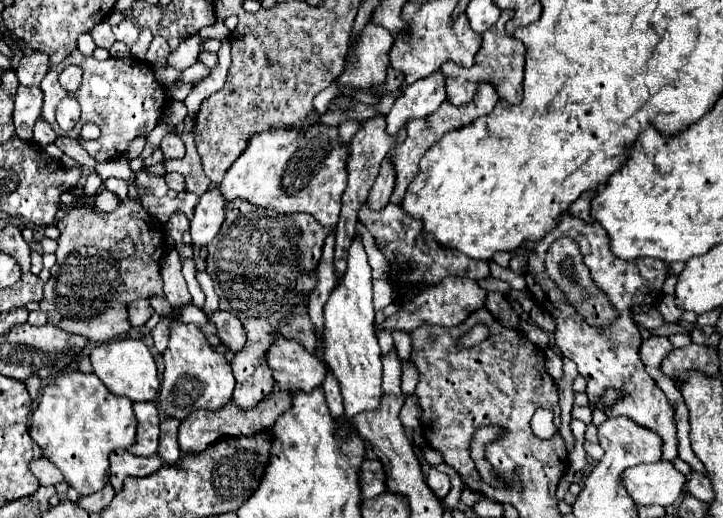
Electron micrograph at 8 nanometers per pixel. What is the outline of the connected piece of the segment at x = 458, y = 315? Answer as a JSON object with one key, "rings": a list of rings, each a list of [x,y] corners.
{"rings":[[[443,278],[439,284],[435,286],[429,286],[425,288],[421,294],[417,294],[409,304],[401,306],[399,312],[395,316],[389,316],[385,318],[377,328],[377,330],[387,330],[387,332],[395,332],[395,330],[401,330],[401,332],[415,332],[417,328],[421,326],[445,326],[445,328],[451,328],[451,326],[457,326],[461,324],[473,310],[483,307],[485,304],[485,296],[487,292],[475,282],[475,280],[467,280],[467,278]]]}

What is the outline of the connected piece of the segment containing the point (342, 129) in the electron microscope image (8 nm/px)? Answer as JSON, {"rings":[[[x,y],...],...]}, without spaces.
{"rings":[[[343,122],[339,124],[339,136],[343,144],[349,144],[349,140],[353,138],[353,134],[359,130],[359,122]]]}

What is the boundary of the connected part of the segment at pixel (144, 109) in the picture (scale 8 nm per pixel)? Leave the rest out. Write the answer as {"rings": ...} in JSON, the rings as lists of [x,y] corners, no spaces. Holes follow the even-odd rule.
{"rings":[[[73,50],[67,56],[67,62],[61,62],[59,66],[53,66],[51,72],[45,76],[45,84],[53,84],[53,100],[45,98],[43,118],[53,126],[53,130],[59,136],[79,138],[79,132],[81,132],[83,124],[87,124],[87,122],[95,122],[101,128],[99,138],[85,140],[87,154],[91,158],[95,158],[97,162],[105,162],[105,160],[121,156],[135,138],[147,136],[159,124],[159,120],[163,116],[163,110],[167,106],[167,100],[169,100],[167,92],[163,90],[163,84],[157,82],[155,74],[153,74],[153,68],[147,62],[141,62],[141,60],[135,60],[135,58],[127,58],[127,60],[107,58],[105,62],[99,62],[93,56],[83,56],[79,50]],[[69,64],[77,64],[85,72],[83,74],[83,84],[75,92],[63,90],[59,80],[57,80],[59,72]],[[63,96],[73,96],[81,106],[81,120],[69,132],[63,132],[59,128],[59,124],[55,122],[55,108],[57,108],[57,104]]]}

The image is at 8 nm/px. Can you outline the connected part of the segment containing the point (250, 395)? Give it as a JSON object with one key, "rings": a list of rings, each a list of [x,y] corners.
{"rings":[[[231,200],[227,204],[227,218],[207,246],[207,274],[215,282],[219,310],[235,314],[247,332],[245,348],[231,362],[237,380],[233,392],[237,406],[257,406],[259,400],[271,394],[275,380],[265,354],[275,344],[279,332],[287,332],[289,340],[299,340],[309,354],[317,352],[317,334],[307,314],[305,294],[297,292],[295,286],[299,274],[317,266],[327,234],[329,228],[319,226],[309,214],[279,214],[271,208],[253,206],[247,200]]]}

